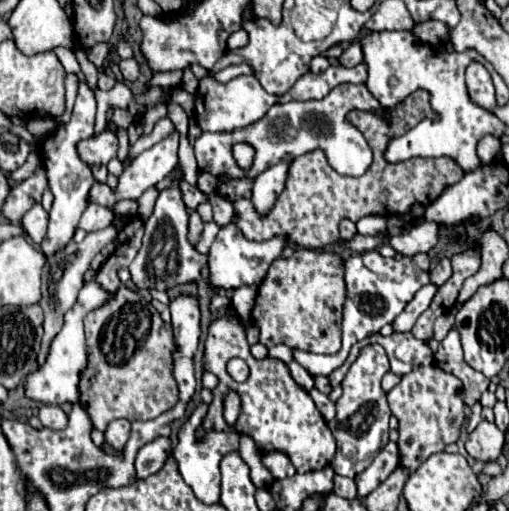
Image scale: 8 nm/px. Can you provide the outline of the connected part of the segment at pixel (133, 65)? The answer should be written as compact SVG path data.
M134 58L122 60L122 62L120 62L120 72L122 72L124 80L128 80L128 82L134 82L134 80L138 80L138 76L140 76L140 68L138 68L138 62L136 62Z

